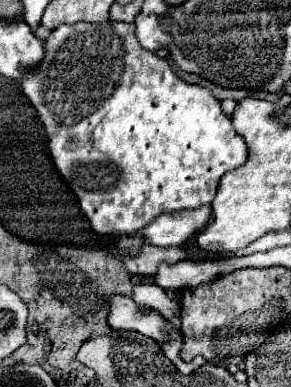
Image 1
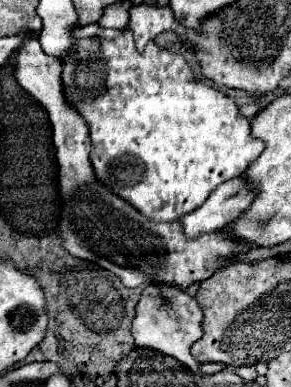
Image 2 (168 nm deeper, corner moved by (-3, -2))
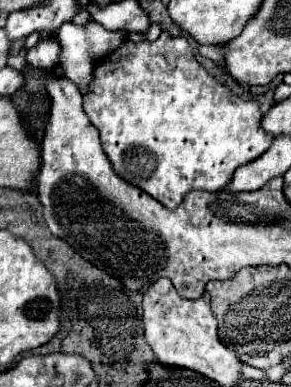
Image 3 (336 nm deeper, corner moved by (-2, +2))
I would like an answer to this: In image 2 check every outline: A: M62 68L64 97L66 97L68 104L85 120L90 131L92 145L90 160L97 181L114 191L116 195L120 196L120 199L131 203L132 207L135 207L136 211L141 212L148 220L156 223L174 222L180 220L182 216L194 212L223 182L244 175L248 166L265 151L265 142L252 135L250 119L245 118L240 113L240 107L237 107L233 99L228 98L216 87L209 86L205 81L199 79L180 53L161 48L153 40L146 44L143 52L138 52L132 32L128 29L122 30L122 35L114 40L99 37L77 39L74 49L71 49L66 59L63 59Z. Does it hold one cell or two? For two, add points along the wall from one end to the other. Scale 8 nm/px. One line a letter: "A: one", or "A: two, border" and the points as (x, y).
A: one

